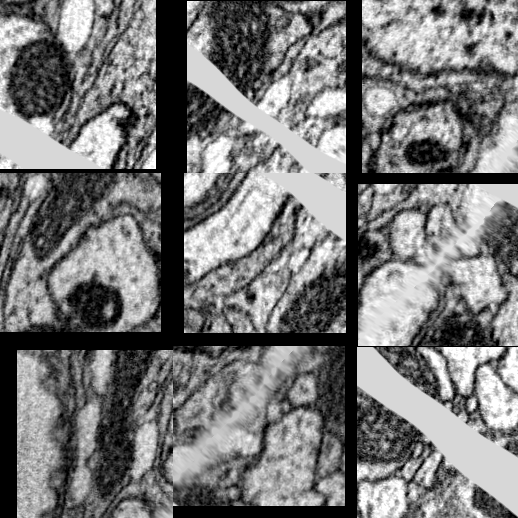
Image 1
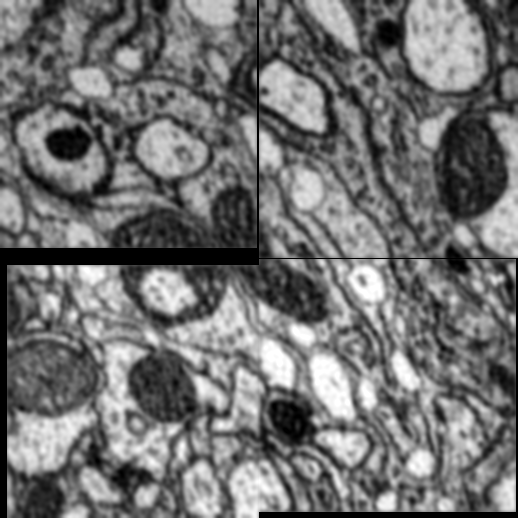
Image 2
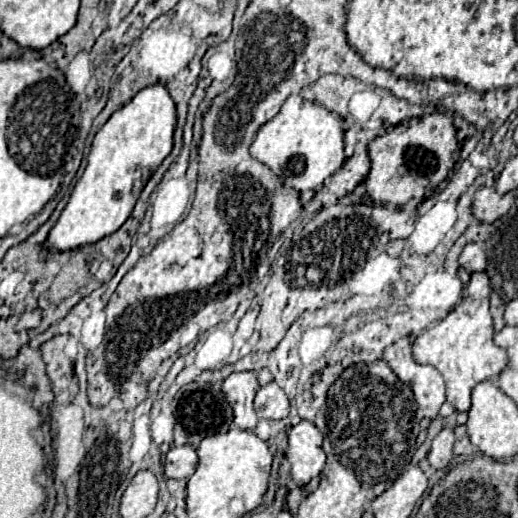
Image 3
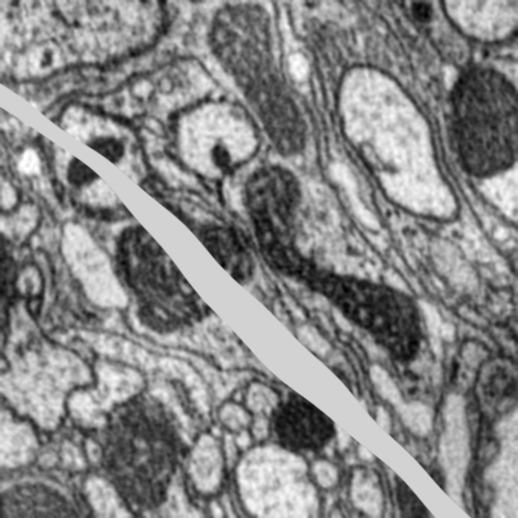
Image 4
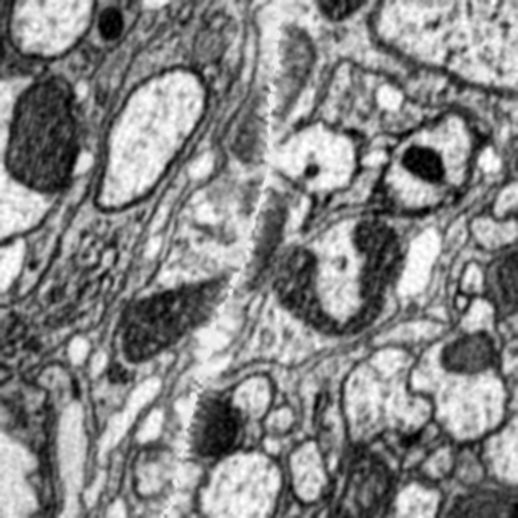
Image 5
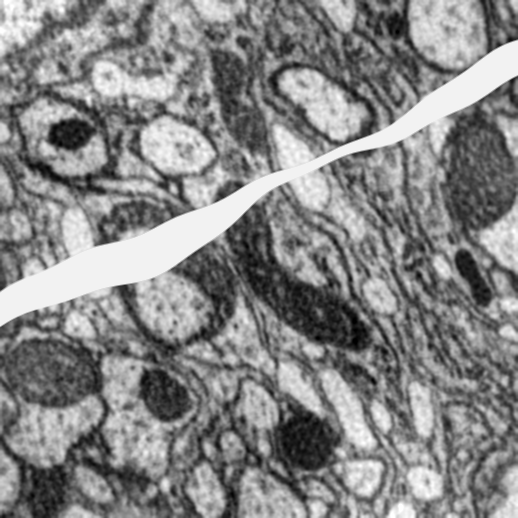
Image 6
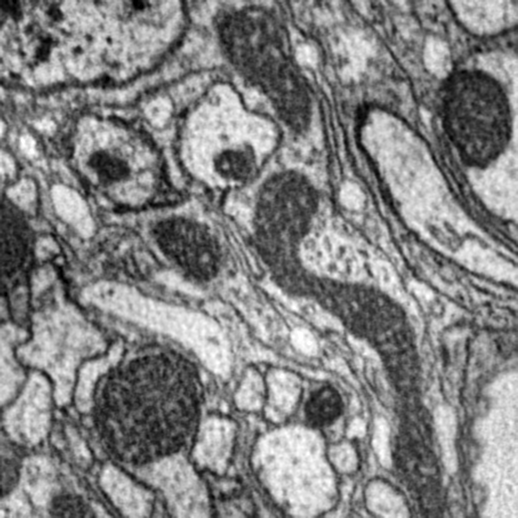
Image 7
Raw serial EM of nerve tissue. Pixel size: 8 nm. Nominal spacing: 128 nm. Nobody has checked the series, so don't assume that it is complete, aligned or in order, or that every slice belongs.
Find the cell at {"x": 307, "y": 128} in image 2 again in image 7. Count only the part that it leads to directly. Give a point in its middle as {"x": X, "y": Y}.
{"x": 415, "y": 187}

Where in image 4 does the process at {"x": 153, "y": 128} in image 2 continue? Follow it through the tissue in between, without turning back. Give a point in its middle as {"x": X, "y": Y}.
{"x": 213, "y": 136}

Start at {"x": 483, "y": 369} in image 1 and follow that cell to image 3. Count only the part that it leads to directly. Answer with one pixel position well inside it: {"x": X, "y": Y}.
{"x": 496, "y": 429}

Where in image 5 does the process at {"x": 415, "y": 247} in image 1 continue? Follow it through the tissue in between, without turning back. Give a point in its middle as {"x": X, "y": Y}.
{"x": 252, "y": 398}

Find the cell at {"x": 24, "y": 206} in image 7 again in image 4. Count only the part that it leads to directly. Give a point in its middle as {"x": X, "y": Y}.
{"x": 23, "y": 222}

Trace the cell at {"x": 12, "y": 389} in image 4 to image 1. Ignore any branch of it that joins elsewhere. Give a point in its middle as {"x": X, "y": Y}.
{"x": 279, "y": 485}

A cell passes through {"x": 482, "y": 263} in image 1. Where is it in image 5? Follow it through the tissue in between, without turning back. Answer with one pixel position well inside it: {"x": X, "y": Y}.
{"x": 306, "y": 465}

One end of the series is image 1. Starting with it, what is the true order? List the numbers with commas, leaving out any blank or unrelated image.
1, 7, 3, 4, 5, 6, 2

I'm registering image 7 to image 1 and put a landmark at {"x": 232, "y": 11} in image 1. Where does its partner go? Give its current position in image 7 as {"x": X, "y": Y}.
{"x": 308, "y": 195}

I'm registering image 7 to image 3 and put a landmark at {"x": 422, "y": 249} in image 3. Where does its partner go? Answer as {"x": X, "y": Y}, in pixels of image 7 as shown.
{"x": 95, "y": 249}

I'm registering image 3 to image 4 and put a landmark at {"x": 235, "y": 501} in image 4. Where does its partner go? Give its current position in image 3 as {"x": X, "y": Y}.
{"x": 278, "y": 496}

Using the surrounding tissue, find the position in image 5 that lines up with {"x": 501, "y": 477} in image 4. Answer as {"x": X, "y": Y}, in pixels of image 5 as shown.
{"x": 24, "y": 480}

